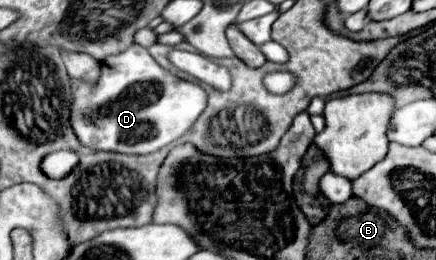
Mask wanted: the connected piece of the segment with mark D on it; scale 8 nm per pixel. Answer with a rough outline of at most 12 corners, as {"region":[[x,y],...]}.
{"region":[[138,44],[72,80],[88,148],[150,154],[204,112],[200,84]]}

